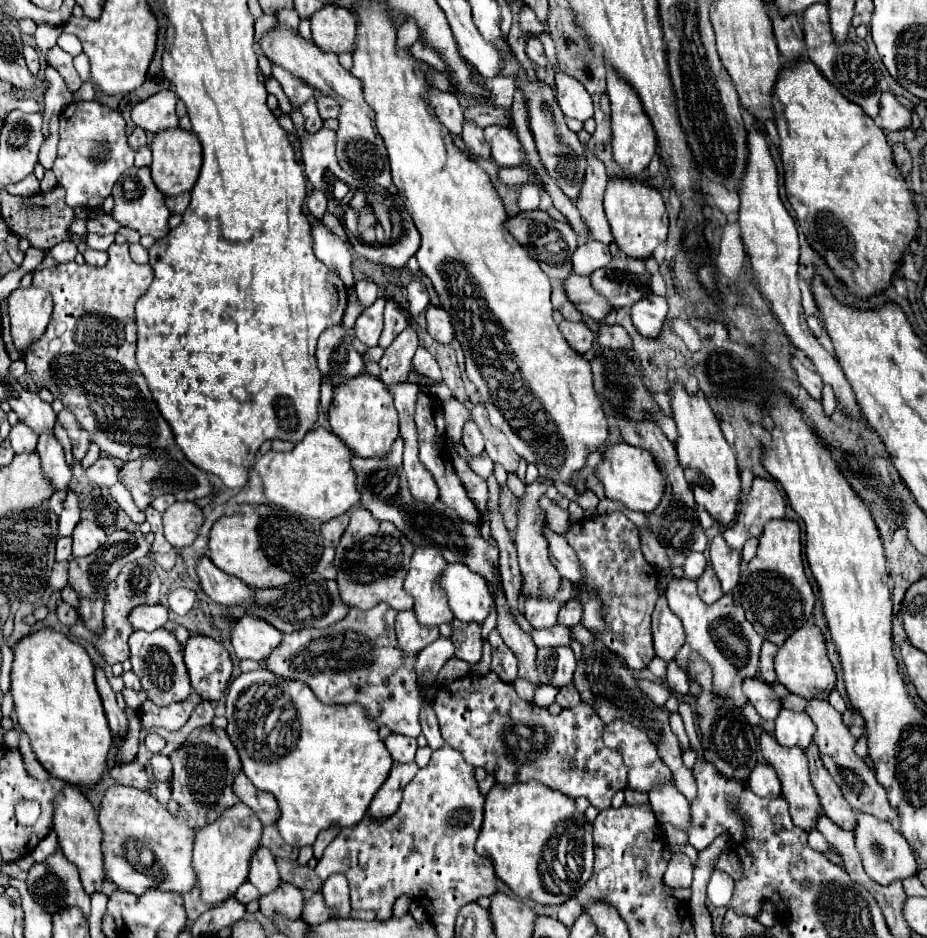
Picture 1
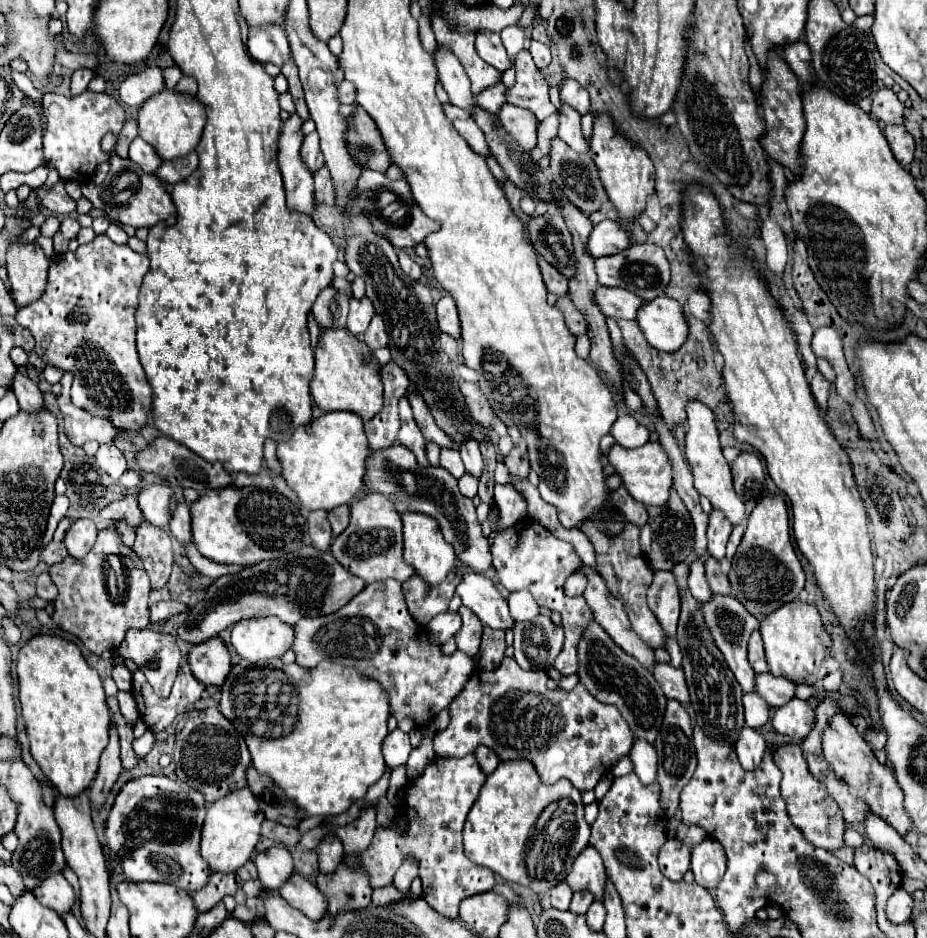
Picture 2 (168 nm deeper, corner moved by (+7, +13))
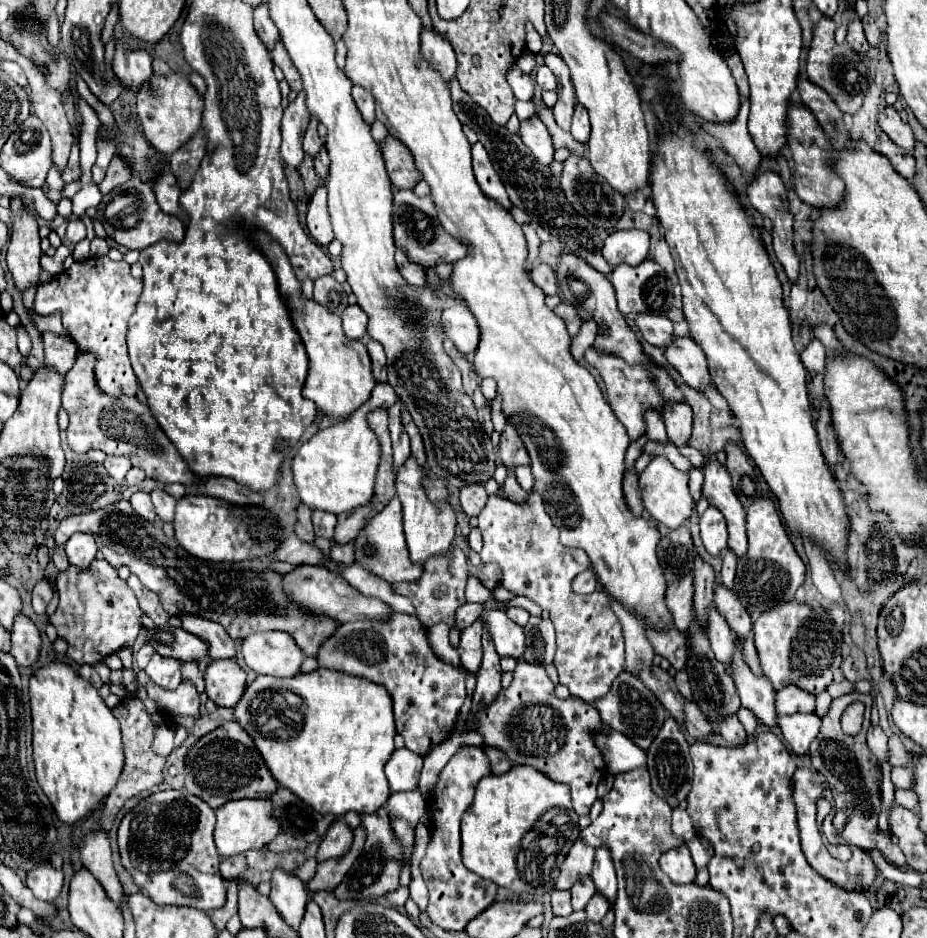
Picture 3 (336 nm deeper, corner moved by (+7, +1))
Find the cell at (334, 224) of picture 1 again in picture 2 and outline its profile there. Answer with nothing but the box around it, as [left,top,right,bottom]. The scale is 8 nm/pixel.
[313,166,333,206]

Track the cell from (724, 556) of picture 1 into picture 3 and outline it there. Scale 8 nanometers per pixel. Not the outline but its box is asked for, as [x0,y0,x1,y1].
[699,506,729,556]

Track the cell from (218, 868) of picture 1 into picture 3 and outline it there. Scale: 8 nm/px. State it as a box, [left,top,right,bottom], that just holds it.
[215,800,279,858]

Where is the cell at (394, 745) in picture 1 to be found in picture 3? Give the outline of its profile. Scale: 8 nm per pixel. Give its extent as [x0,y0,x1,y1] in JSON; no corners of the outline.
[385,748,423,792]

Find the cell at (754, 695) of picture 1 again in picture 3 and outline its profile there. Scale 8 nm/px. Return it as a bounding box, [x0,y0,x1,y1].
[775,686,815,716]

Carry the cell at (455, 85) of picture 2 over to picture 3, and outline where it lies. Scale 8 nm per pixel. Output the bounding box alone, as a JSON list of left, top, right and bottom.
[421,30,457,82]

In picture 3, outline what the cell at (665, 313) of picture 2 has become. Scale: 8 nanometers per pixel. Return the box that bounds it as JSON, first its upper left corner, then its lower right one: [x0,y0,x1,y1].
[663,336,711,390]

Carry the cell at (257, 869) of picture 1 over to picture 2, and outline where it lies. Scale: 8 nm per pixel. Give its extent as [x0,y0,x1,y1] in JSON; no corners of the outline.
[253,844,295,888]

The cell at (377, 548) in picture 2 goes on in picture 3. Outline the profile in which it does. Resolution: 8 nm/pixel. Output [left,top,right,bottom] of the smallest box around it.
[355,496,423,584]

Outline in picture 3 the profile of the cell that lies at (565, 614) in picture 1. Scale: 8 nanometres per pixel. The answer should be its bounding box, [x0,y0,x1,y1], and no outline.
[573,570,597,594]

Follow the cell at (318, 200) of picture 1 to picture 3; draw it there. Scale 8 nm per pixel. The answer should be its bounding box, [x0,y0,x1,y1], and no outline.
[303,118,323,158]

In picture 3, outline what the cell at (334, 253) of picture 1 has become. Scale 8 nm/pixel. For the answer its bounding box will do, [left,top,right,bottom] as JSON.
[281,92,309,170]

